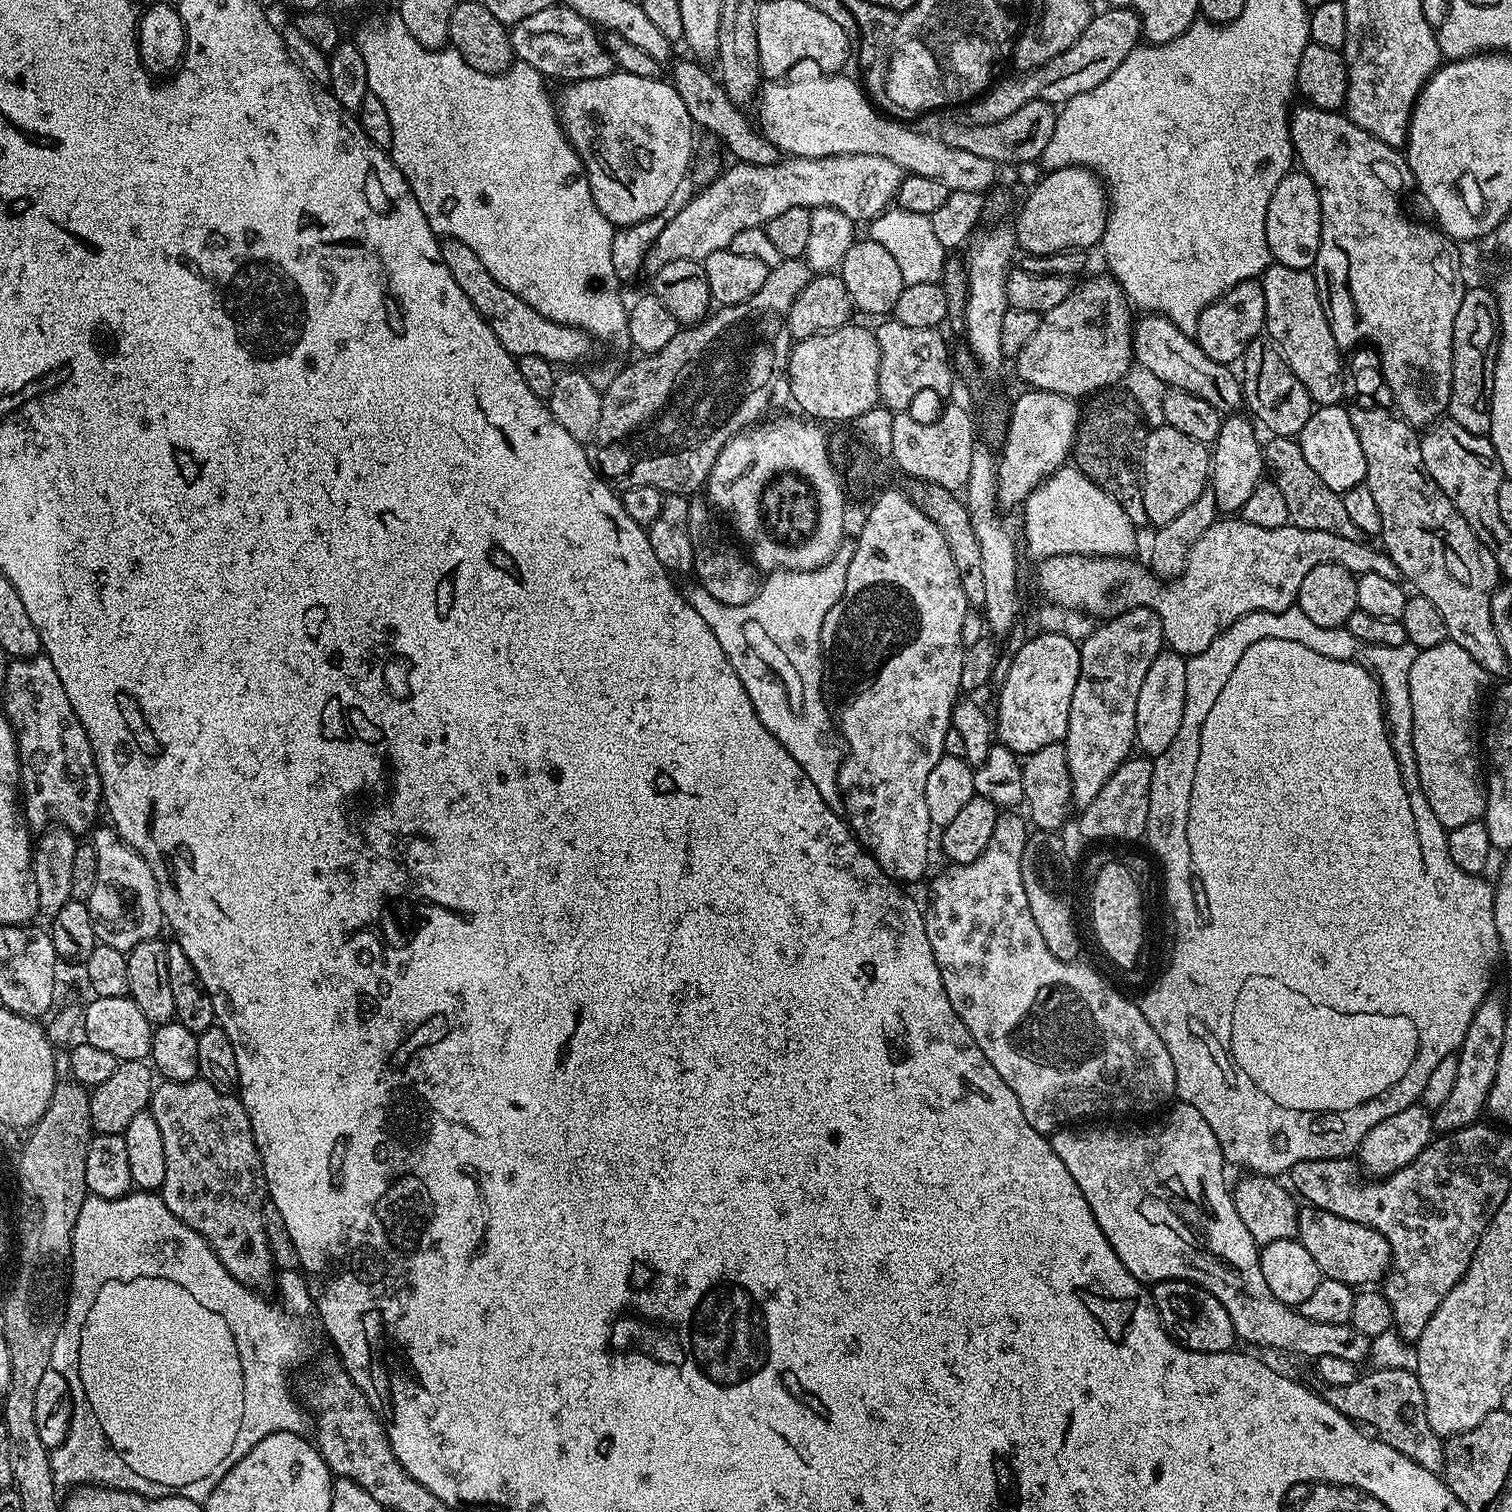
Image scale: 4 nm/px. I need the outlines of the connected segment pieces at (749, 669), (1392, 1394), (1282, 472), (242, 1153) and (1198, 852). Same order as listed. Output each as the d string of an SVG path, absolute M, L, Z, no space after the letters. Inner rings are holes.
M841 543L840 549L822 568L812 572L769 572L761 583L760 591L749 604L742 606L726 606L718 602L698 582L692 582L689 588L683 589L684 598L698 614L702 614L702 622L714 630L714 638L722 642L722 650L726 650L726 658L730 658L730 666L742 678L742 686L746 686L746 694L750 694L750 702L766 730L786 746L790 758L806 770L806 778L814 782L818 794L831 808L839 809L840 787L838 774L842 748L834 731L834 720L826 703L826 677L824 674L824 652L820 648L822 638L822 622L826 622L826 614L842 598L842 590L846 590L846 570L850 570L850 558L854 558L855 543Z
M1377 1368L1357 1375L1350 1386L1327 1386L1322 1395L1334 1410L1353 1422L1370 1422L1378 1430L1380 1439L1398 1454L1406 1454L1418 1466L1440 1474L1444 1471L1444 1440L1430 1430L1426 1419L1426 1398L1415 1371Z
M1272 436L1269 441L1269 444L1267 441L1263 445L1264 466L1272 483L1278 486L1278 490L1282 490L1282 498L1286 502L1288 524L1300 527L1302 530L1322 530L1323 533L1360 540L1362 534L1358 526L1354 526L1354 522L1350 522L1350 517L1346 514L1343 495L1330 490L1330 486L1326 486L1326 482L1322 482L1318 474L1314 474L1310 462L1306 462L1302 454L1299 439L1290 436Z
M199 1078L190 1082L164 1080L157 1083L152 1089L150 1111L154 1122L158 1122L158 1130L162 1134L162 1146L166 1150L166 1178L158 1189L158 1195L166 1202L166 1210L170 1210L170 1214L174 1214L174 1218L186 1222L186 1226L190 1226L190 1230L194 1230L212 1247L214 1254L222 1262L222 1266L226 1266L226 1270L235 1280L242 1282L250 1289L264 1290L264 1287L272 1280L272 1272L274 1273L272 1251L268 1245L266 1230L264 1229L264 1206L268 1200L268 1183L264 1180L262 1158L260 1157L258 1146L254 1142L250 1118L243 1106L240 1105L239 1099L233 1093L214 1090L214 1086L210 1086L210 1082Z
M1293 606L1280 613L1270 612L1252 612L1244 617L1238 618L1224 632L1214 638L1210 646L1201 653L1187 657L1188 665L1186 666L1186 706L1182 710L1182 723L1178 725L1178 734L1170 746L1162 754L1153 759L1150 784L1150 803L1149 813L1146 818L1144 827L1144 842L1152 842L1151 846L1156 848L1158 858L1162 858L1164 868L1165 896L1164 899L1170 899L1172 910L1176 914L1176 904L1180 904L1180 916L1188 916L1191 920L1190 912L1191 901L1185 894L1186 882L1186 845L1184 845L1184 833L1191 839L1192 855L1196 860L1196 867L1200 869L1198 876L1204 882L1204 888L1208 891L1208 901L1212 907L1212 928L1196 929L1192 932L1184 932L1178 922L1178 944L1176 944L1176 954L1174 958L1166 961L1164 973L1156 980L1156 985L1145 994L1139 997L1138 1003L1146 1022L1158 1030L1158 1038L1166 1042L1166 1050L1170 1050L1170 1062L1174 1062L1174 1078L1176 1079L1176 1096L1183 1103L1194 1106L1202 1118L1206 1118L1206 1123L1210 1125L1210 1130L1214 1130L1214 1138L1222 1146L1222 1154L1229 1165L1241 1164L1244 1170L1252 1174L1261 1176L1279 1177L1294 1166L1294 1162L1306 1162L1307 1160L1333 1160L1343 1156L1351 1157L1357 1151L1374 1126L1378 1122L1386 1122L1398 1110L1406 1110L1411 1104L1420 1100L1422 1090L1426 1086L1426 1078L1434 1071L1434 1066L1442 1062L1442 1058L1453 1055L1459 1049L1460 1043L1466 1038L1466 1030L1470 1026L1470 1018L1478 1010L1478 1006L1489 995L1488 987L1492 984L1492 963L1498 960L1498 941L1496 938L1496 927L1494 926L1494 910L1492 909L1492 897L1494 895L1493 885L1487 884L1484 878L1480 876L1471 876L1463 872L1452 880L1452 894L1448 896L1446 892L1438 890L1436 878L1430 878L1424 854L1422 852L1440 852L1440 844L1444 846L1444 856L1449 856L1451 860L1448 844L1447 829L1441 824L1437 824L1433 811L1430 810L1430 802L1426 802L1426 794L1422 794L1422 786L1418 778L1418 758L1414 758L1414 710L1410 706L1410 666L1414 666L1414 658L1417 654L1417 648L1413 644L1403 644L1402 646L1374 646L1354 638L1350 634L1348 627L1331 628L1330 626L1318 626L1315 622L1310 622L1306 614L1298 606ZM1356 659L1360 664L1351 664L1350 661ZM1368 672L1373 672L1380 679L1380 688L1376 685L1376 680ZM1384 712L1388 715L1388 732L1392 735L1392 744L1388 741L1388 732L1384 729Z

